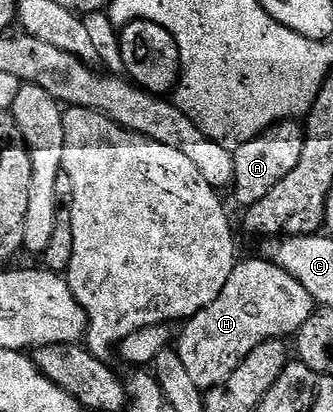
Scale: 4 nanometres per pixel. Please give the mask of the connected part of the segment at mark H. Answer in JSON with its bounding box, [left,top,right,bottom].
[175,257,315,392]

